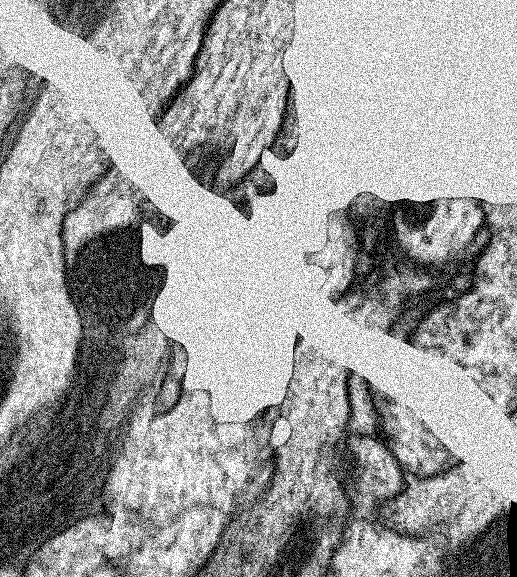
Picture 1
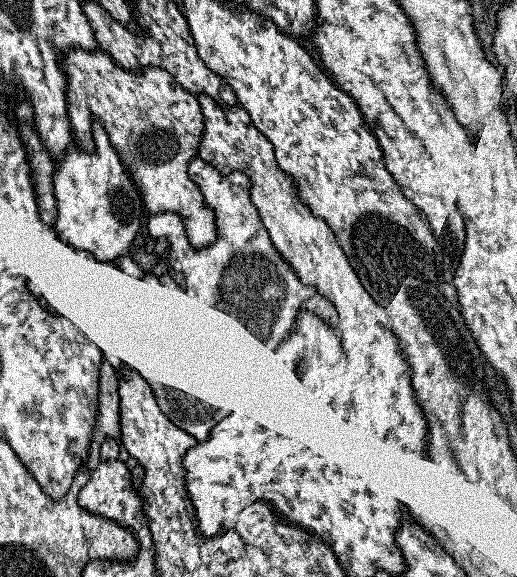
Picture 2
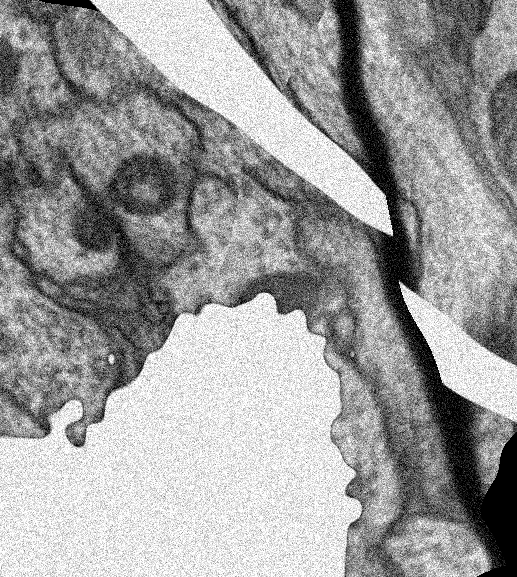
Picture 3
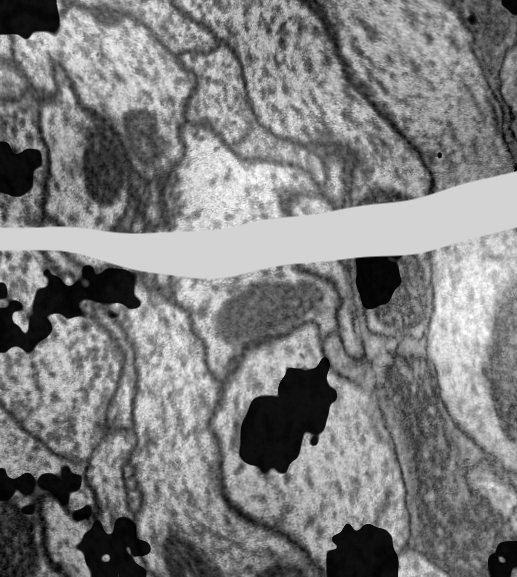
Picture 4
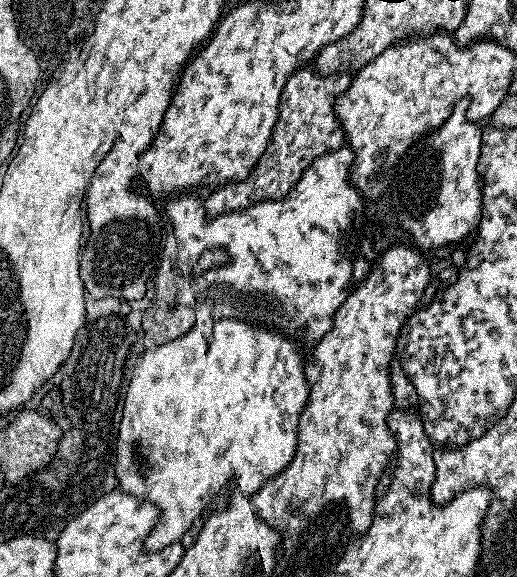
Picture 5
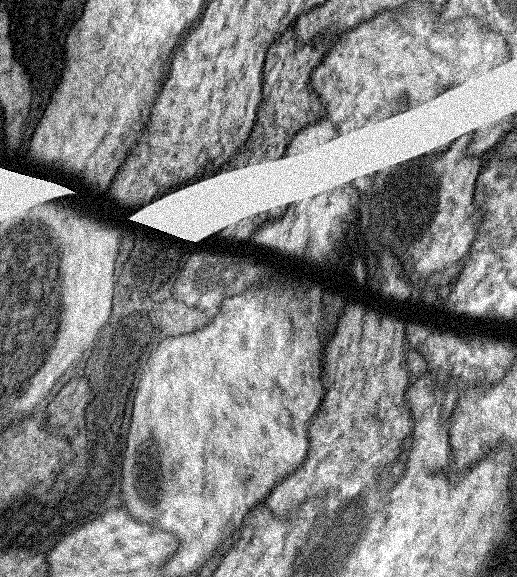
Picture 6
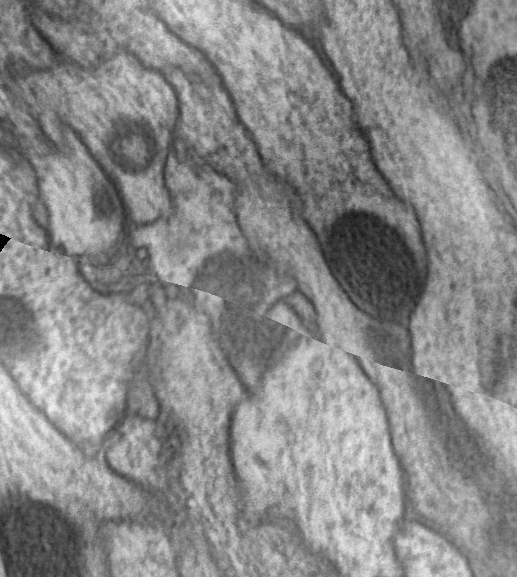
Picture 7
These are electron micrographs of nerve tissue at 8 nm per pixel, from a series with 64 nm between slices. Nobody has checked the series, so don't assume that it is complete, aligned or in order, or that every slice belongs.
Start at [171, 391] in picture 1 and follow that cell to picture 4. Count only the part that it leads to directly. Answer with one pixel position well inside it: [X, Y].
[333, 347]

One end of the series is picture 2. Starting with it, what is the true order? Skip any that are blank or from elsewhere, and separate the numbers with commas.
2, 7, 3, 1, 4, 5, 6

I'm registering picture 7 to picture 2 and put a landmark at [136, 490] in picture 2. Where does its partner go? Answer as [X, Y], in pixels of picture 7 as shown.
[173, 456]

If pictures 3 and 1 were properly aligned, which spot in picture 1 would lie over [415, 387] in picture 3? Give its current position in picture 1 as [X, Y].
[114, 398]

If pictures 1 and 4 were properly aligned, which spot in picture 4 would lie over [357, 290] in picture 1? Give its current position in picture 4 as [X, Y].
[165, 303]

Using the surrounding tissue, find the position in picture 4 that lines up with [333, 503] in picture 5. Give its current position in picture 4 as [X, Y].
[180, 537]

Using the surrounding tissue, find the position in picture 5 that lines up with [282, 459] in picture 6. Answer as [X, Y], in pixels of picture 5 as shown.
[270, 457]

